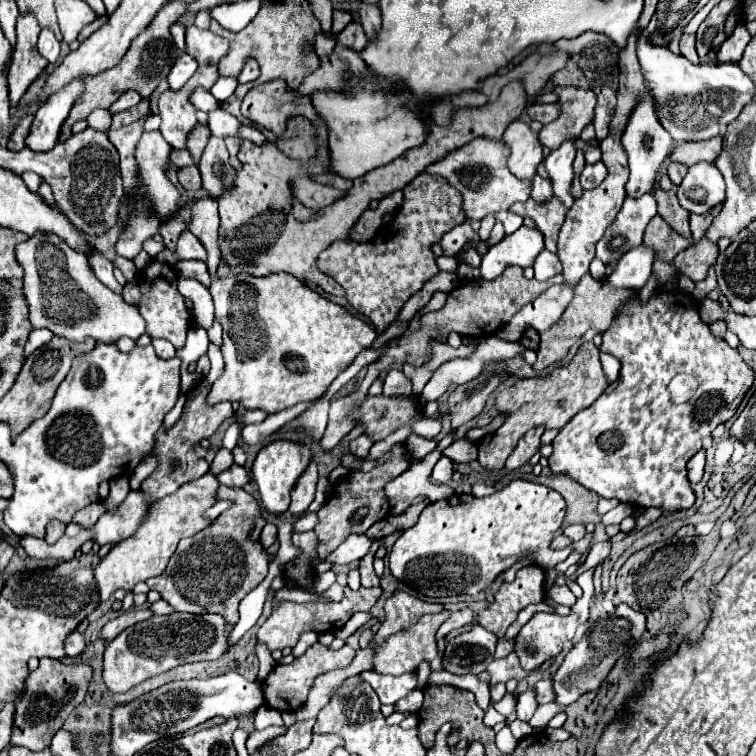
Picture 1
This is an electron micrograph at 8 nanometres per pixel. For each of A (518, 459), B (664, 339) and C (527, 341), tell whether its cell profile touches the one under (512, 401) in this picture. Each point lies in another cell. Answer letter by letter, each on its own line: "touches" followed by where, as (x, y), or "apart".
A: touches (518, 441)
B: touches (586, 407)
C: apart

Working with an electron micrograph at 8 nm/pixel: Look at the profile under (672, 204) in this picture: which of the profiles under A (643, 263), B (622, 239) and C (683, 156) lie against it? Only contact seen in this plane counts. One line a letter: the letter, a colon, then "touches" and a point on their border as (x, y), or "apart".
A: apart
B: touches (655, 201)
C: apart

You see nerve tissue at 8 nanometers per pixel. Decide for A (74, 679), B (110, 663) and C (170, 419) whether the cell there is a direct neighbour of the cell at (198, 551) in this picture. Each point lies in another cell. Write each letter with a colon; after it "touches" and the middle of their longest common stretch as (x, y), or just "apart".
A: apart
B: touches (205, 612)
C: apart

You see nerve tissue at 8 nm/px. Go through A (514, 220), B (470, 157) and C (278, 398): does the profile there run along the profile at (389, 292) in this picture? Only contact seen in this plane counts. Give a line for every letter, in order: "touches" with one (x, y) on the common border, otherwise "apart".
A: apart
B: touches (451, 187)
C: touches (375, 329)

